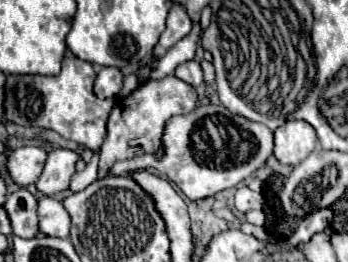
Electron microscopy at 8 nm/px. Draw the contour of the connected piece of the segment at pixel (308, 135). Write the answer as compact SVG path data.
M289 119L275 131L273 155L281 165L299 165L317 147L317 135L307 121Z

